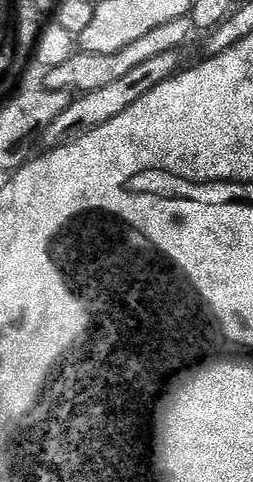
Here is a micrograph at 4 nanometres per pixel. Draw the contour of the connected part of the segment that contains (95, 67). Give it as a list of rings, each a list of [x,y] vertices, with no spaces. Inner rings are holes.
[[[191,16],[182,19],[174,19],[171,23],[161,23],[154,27],[154,31],[149,31],[147,35],[142,35],[142,39],[137,39],[135,43],[130,43],[127,47],[122,47],[122,51],[114,51],[114,55],[90,55],[89,53],[77,52],[66,59],[59,67],[49,69],[46,75],[45,89],[50,91],[64,91],[73,95],[98,91],[117,79],[125,77],[129,71],[136,69],[141,63],[149,61],[151,58],[165,54],[166,51],[184,49],[187,41],[194,36]]]

